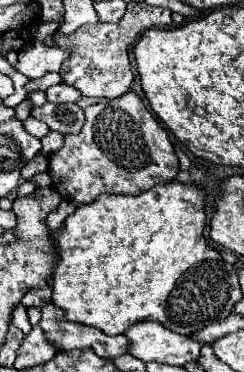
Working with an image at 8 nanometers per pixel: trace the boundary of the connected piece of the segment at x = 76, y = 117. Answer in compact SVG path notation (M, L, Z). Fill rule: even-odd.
M47 102L31 110L31 116L45 122L53 132L59 134L79 134L85 124L85 112L77 104L53 104Z

